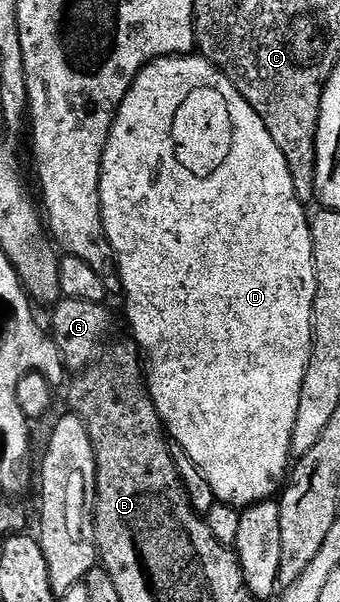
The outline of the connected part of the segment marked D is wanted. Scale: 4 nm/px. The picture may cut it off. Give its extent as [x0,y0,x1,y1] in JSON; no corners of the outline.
[100,52,318,508]

